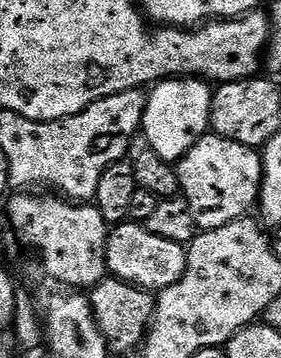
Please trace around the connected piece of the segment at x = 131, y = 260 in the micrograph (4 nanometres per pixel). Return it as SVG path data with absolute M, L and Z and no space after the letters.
M127 220L117 223L109 231L106 240L106 269L121 282L127 282L141 290L161 292L180 281L187 264L186 246L176 244L176 240L164 240L164 236L148 232L145 225Z

